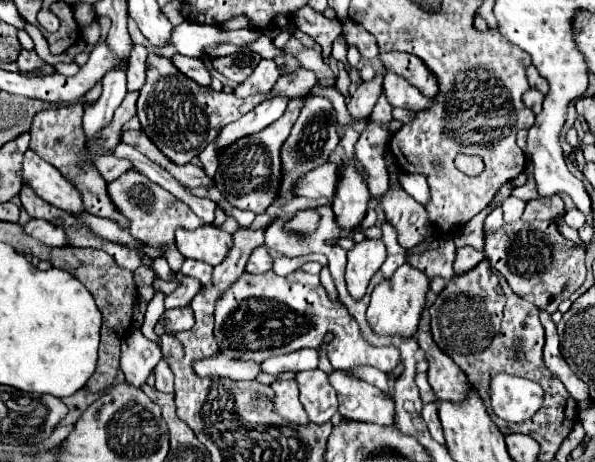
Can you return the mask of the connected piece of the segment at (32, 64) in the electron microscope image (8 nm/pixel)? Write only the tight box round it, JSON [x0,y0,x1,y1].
[17,50,45,76]

